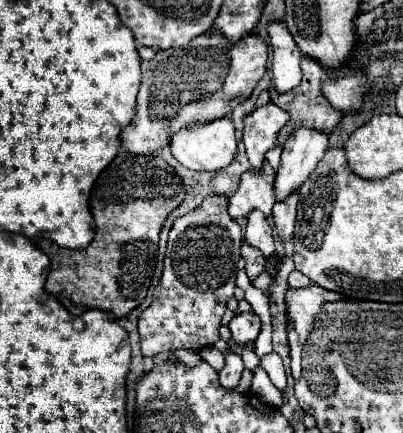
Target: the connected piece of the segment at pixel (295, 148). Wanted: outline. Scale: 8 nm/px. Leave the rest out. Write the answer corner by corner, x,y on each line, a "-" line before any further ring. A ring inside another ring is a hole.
301,127
283,145
281,167
275,175
275,199
281,201
295,193
305,179
315,171
317,163
327,153
327,135

